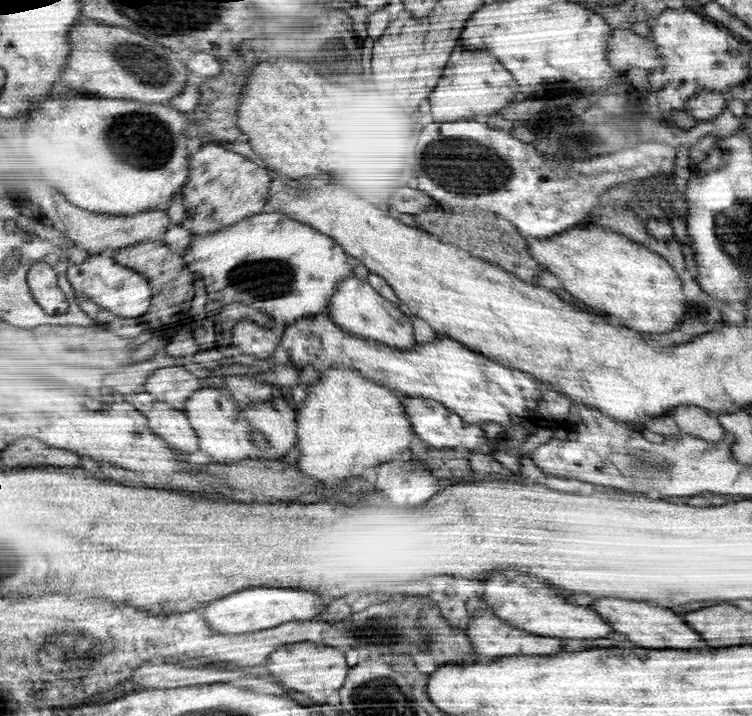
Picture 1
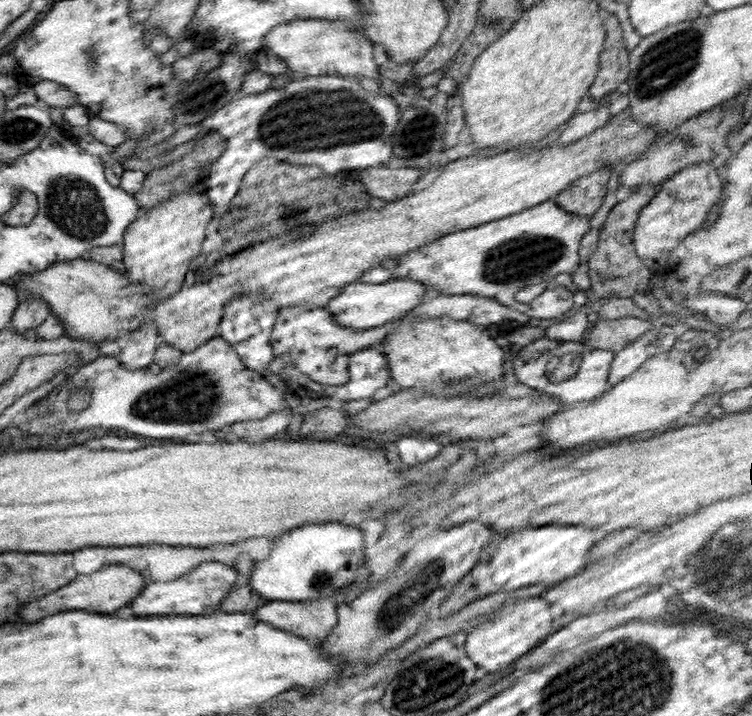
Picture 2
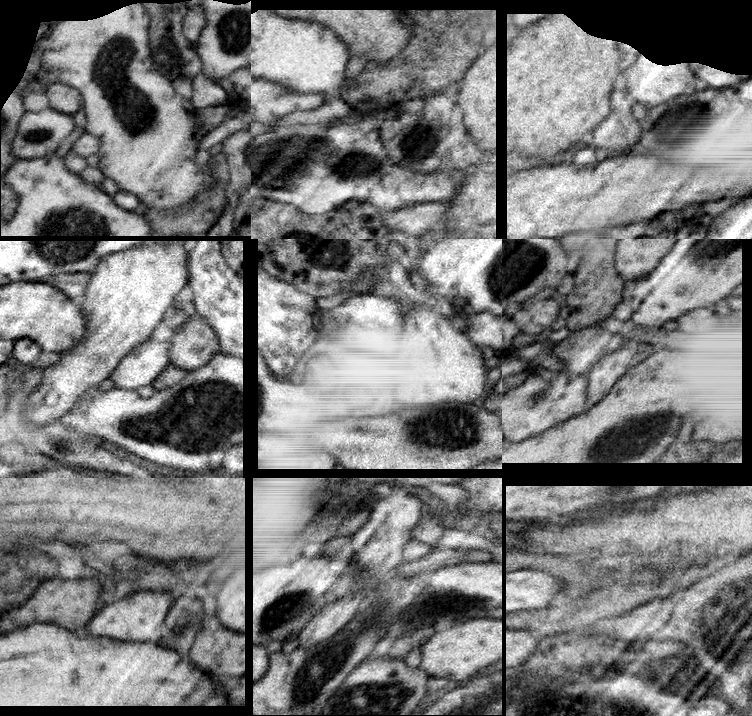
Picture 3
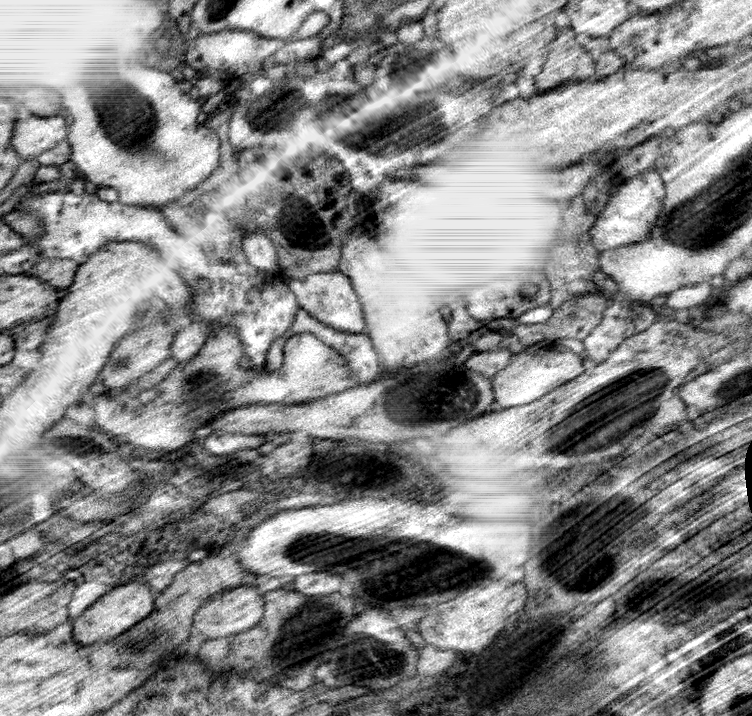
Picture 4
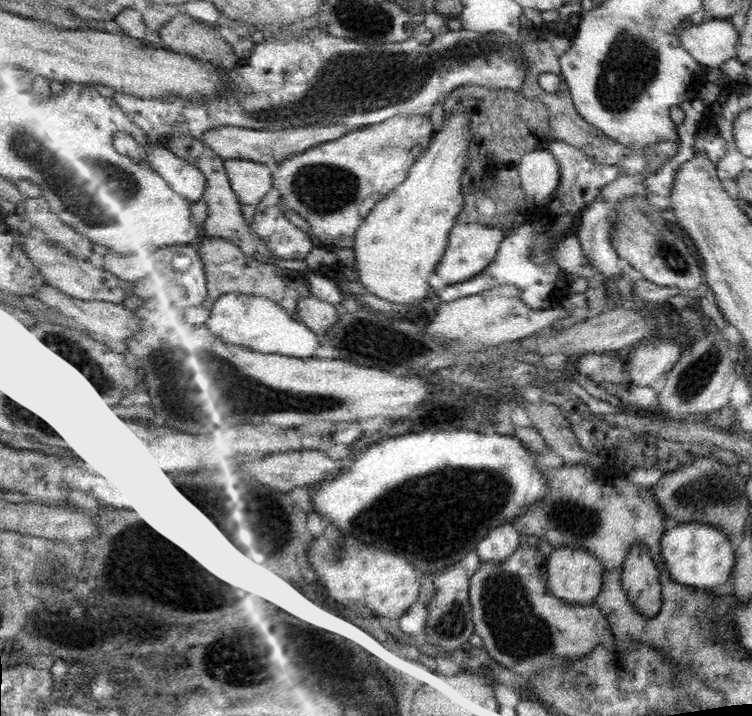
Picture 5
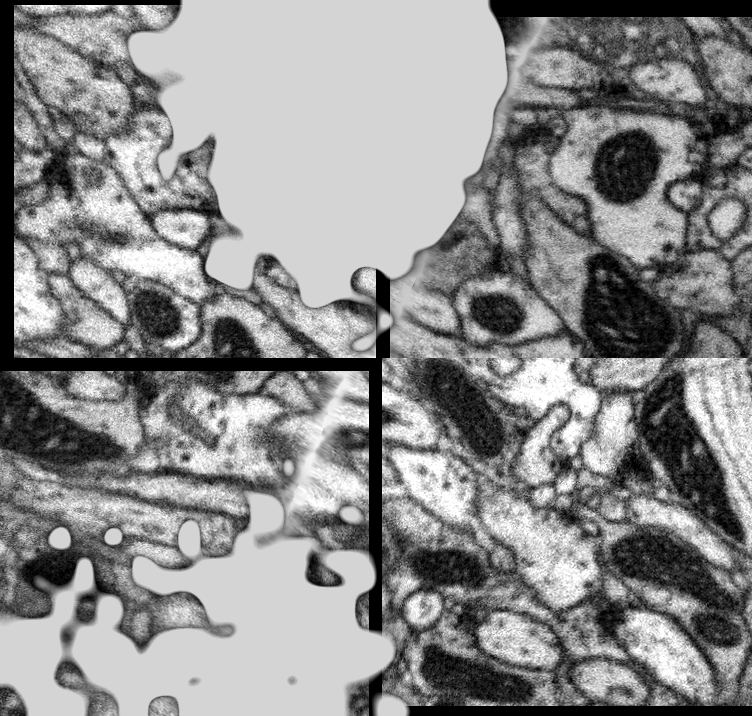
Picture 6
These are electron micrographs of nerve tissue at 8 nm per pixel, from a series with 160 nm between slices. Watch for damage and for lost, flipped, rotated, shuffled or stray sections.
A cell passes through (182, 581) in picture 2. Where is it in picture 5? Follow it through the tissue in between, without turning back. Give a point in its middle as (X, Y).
(697, 555)

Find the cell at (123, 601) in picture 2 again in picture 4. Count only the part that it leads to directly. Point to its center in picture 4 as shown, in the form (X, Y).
(35, 609)

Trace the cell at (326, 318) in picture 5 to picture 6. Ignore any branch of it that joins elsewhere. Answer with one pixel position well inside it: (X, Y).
(284, 386)

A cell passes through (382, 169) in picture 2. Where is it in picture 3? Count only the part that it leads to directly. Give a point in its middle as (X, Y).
(417, 219)

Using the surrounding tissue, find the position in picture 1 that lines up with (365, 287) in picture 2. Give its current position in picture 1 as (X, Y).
(393, 302)

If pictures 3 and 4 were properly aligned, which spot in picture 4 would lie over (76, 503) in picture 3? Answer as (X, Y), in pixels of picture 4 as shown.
(61, 506)

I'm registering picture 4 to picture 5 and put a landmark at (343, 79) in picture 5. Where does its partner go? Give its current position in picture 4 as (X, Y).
(432, 122)

